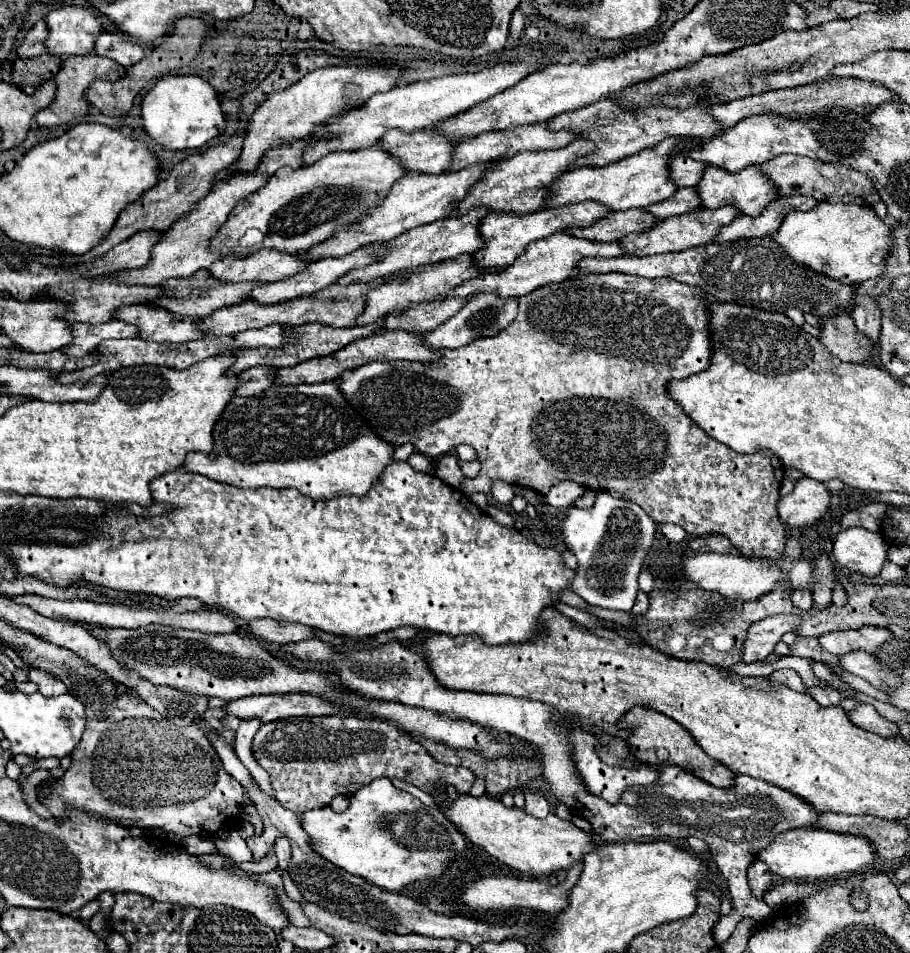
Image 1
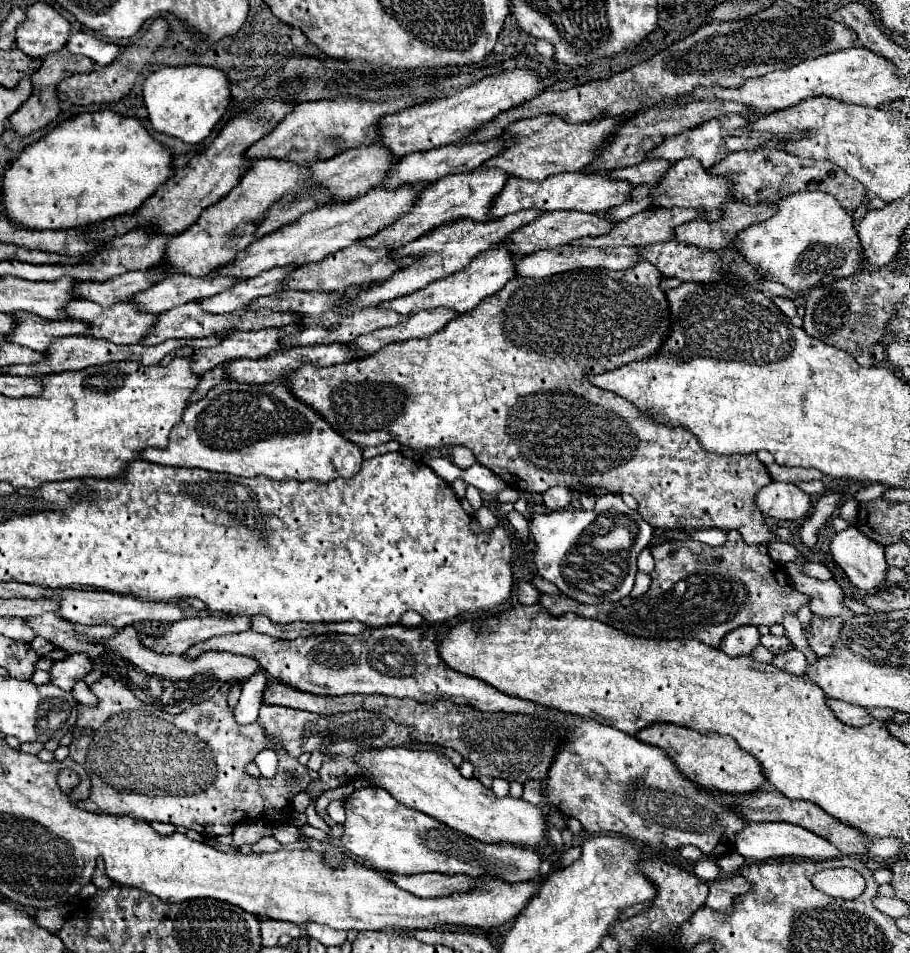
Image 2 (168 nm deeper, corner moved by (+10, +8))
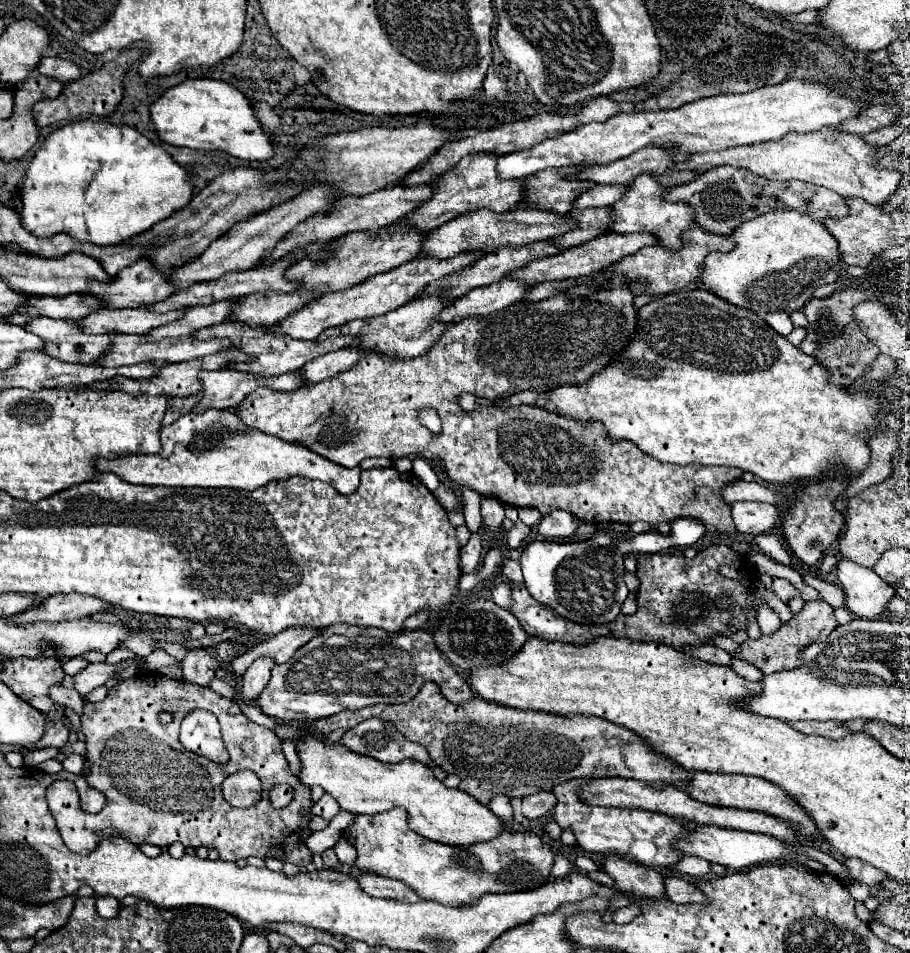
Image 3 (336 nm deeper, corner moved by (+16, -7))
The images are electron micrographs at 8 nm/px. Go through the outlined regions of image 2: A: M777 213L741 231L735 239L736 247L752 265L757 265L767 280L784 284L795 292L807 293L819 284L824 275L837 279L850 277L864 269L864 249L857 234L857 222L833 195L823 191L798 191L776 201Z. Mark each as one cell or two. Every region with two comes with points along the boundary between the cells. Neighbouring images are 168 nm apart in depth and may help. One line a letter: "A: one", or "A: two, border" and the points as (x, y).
A: one

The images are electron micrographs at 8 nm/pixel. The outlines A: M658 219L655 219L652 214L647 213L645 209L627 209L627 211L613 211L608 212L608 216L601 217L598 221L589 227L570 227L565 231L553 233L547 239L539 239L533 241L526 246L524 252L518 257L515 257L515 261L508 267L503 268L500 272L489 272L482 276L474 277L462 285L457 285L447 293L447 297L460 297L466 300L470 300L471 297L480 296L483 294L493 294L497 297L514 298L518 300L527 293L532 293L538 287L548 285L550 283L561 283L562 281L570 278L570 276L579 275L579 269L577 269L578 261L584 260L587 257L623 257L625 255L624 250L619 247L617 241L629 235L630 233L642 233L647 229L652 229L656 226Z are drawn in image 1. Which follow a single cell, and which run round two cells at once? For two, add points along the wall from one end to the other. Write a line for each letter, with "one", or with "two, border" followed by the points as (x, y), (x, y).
A: two, border (564, 232), (588, 240), (616, 242)

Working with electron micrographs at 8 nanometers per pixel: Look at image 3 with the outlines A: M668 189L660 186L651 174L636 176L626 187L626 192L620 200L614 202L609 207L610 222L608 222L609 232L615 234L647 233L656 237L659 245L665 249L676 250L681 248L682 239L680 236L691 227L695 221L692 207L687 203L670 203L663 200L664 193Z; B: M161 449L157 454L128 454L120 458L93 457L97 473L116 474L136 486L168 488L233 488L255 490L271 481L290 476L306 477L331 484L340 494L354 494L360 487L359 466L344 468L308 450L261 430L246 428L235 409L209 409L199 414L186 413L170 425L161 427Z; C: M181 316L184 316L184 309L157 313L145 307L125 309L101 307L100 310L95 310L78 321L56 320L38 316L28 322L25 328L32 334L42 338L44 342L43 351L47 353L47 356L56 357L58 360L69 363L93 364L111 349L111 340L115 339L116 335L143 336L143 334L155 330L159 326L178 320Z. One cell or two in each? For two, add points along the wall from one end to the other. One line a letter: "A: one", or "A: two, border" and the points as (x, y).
A: one
B: one
C: two, border (75, 321), (75, 325), (84, 332), (114, 332), (116, 334)

